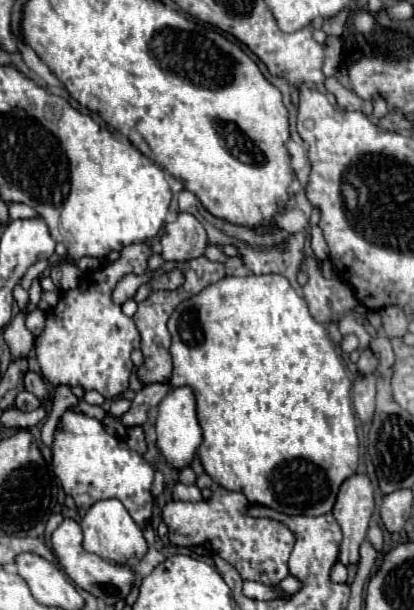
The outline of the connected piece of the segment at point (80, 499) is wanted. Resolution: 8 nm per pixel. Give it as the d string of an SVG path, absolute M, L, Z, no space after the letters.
M66 410L54 432L52 468L64 492L74 498L80 512L86 512L98 500L116 498L126 506L138 526L150 522L154 500L150 486L154 480L154 470L144 456L128 448L124 440L110 436L100 420L82 412Z

